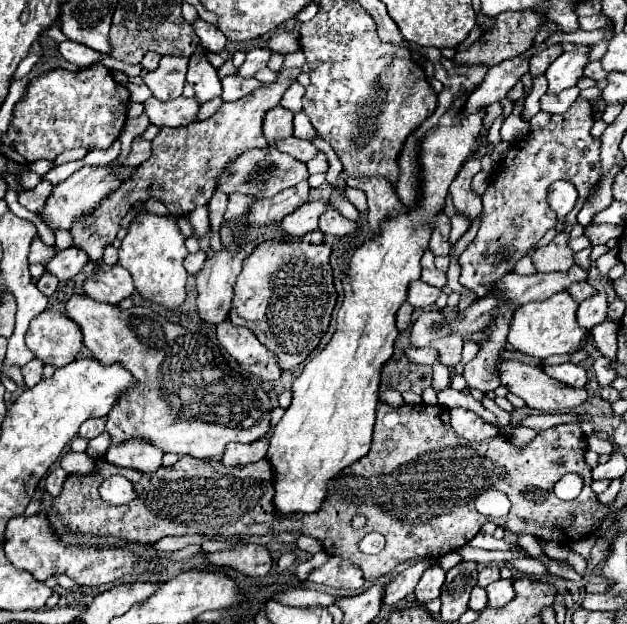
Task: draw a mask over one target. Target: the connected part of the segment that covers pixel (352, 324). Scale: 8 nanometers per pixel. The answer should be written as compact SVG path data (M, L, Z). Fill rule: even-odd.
M466 97L456 99L450 111L440 117L438 125L424 135L420 143L420 203L414 209L404 207L406 211L392 221L384 221L382 233L352 255L348 275L342 281L344 303L336 317L336 333L326 349L306 363L302 375L292 385L292 403L276 425L266 455L276 473L274 505L280 515L318 511L326 495L328 479L364 457L370 449L380 369L394 353L394 339L398 335L394 317L406 301L408 283L420 279L420 257L430 241L432 217L444 207L444 197L460 165L472 155L482 157L486 153L486 143L476 143L478 133L486 135L482 129L484 111L454 121L464 101ZM440 167L448 179L444 187L440 187Z

